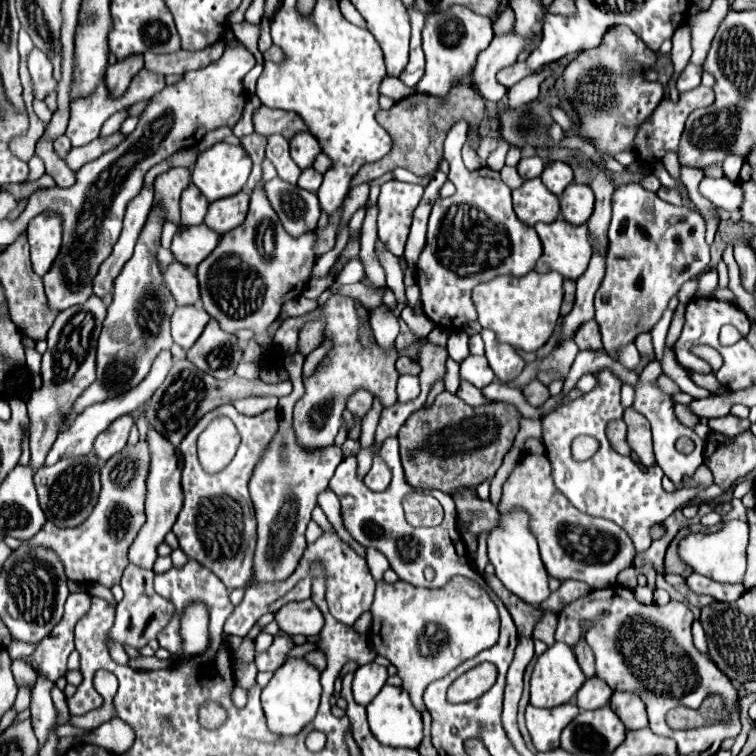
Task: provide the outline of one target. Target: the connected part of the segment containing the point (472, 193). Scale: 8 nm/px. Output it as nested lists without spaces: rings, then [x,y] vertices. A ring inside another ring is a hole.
[[[464,121],[456,123],[444,143],[444,159],[450,165],[450,181],[456,185],[456,193],[448,199],[438,199],[432,207],[430,213],[430,221],[428,221],[428,239],[426,239],[426,247],[420,253],[418,259],[418,277],[416,283],[420,287],[422,293],[422,303],[424,307],[432,307],[432,311],[436,313],[426,313],[438,327],[456,331],[460,327],[464,327],[464,323],[476,321],[476,309],[472,305],[470,299],[470,291],[472,287],[476,287],[482,281],[494,279],[498,275],[512,275],[512,277],[522,277],[526,273],[530,273],[536,265],[536,261],[542,255],[542,243],[540,237],[536,235],[534,227],[528,227],[524,223],[520,223],[520,219],[516,217],[514,209],[512,209],[512,197],[510,197],[510,189],[504,185],[504,181],[500,179],[500,173],[482,167],[478,171],[468,171],[462,163],[461,150],[467,139],[468,127]]]

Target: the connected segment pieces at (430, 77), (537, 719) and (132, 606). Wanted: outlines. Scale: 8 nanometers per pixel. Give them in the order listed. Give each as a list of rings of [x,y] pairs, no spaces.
[[[454,5],[446,13],[428,15],[422,37],[424,37],[422,47],[426,55],[426,71],[416,85],[416,91],[444,99],[452,87],[460,85],[470,77],[480,51],[484,51],[490,45],[494,33],[492,33],[492,21],[488,17],[476,15],[474,11],[462,5]]]
[[[564,703],[552,709],[526,707],[526,729],[532,737],[536,751],[550,751],[560,747],[562,729],[578,715],[578,707],[572,703]]]
[[[128,565],[124,569],[124,577],[122,577],[124,599],[116,607],[116,621],[108,633],[108,641],[114,639],[122,645],[130,645],[134,649],[140,649],[150,639],[156,639],[156,635],[170,623],[170,619],[174,615],[174,605],[154,591],[152,579],[154,579],[154,573],[148,569],[140,569],[134,565]]]

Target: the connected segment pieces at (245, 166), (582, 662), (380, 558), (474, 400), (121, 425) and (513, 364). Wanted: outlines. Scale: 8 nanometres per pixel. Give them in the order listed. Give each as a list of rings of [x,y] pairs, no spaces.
[[[216,143],[198,155],[192,171],[192,183],[212,203],[222,197],[236,195],[252,169],[252,161],[242,145]]]
[[[580,639],[580,643],[574,647],[574,655],[576,655],[578,665],[584,671],[584,675],[586,677],[594,677],[594,655],[592,655],[592,651],[586,645],[584,639]]]
[[[366,549],[366,551],[368,551],[366,561],[368,561],[370,573],[372,573],[372,577],[378,581],[378,579],[382,579],[384,571],[390,567],[390,565],[388,565],[388,559],[386,559],[380,551],[374,551],[374,549]]]
[[[460,381],[460,389],[458,389],[456,395],[458,395],[466,405],[470,405],[470,407],[478,407],[478,405],[490,403],[490,401],[482,395],[482,391],[476,389],[474,385],[470,385],[468,381]]]
[[[122,415],[116,419],[104,433],[100,433],[94,441],[94,453],[98,455],[100,463],[106,463],[112,455],[120,453],[128,441],[128,433],[134,425],[132,415]]]
[[[484,329],[482,333],[482,339],[484,339],[484,347],[486,347],[486,359],[494,371],[494,375],[502,381],[502,383],[508,383],[512,379],[516,379],[522,369],[524,369],[524,361],[522,357],[516,353],[514,347],[506,345],[506,343],[498,343],[494,333]]]

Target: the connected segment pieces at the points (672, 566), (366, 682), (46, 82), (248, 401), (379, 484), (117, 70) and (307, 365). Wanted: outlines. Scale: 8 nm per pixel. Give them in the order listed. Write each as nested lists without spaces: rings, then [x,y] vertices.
[[[676,537],[672,543],[670,543],[670,547],[668,547],[668,551],[666,551],[666,573],[674,573],[674,575],[680,575],[680,577],[686,577],[684,573],[690,573],[690,567],[678,557],[678,551],[676,551],[676,543],[680,541],[682,537]]]
[[[366,663],[358,667],[354,673],[354,683],[352,683],[356,703],[360,705],[370,703],[378,695],[378,691],[384,687],[386,679],[388,679],[388,673],[386,673],[386,667],[382,665]]]
[[[34,49],[28,55],[28,69],[32,79],[34,99],[44,101],[52,91],[56,91],[56,85],[58,85],[58,81],[52,77],[52,63],[40,49]]]
[[[246,397],[234,401],[234,407],[244,413],[244,415],[258,415],[264,413],[266,409],[276,409],[278,397]]]
[[[378,451],[374,455],[374,465],[368,471],[368,475],[364,477],[364,483],[372,489],[372,491],[384,491],[390,485],[390,469],[386,467],[386,463],[380,459]]]
[[[132,55],[128,59],[118,61],[116,65],[110,65],[106,69],[106,87],[112,99],[120,97],[126,93],[132,77],[144,67],[144,59],[142,55]]]
[[[325,341],[306,357],[302,371],[303,377],[312,375],[318,363],[324,358],[326,353],[330,350],[330,347],[332,347],[330,341]]]

